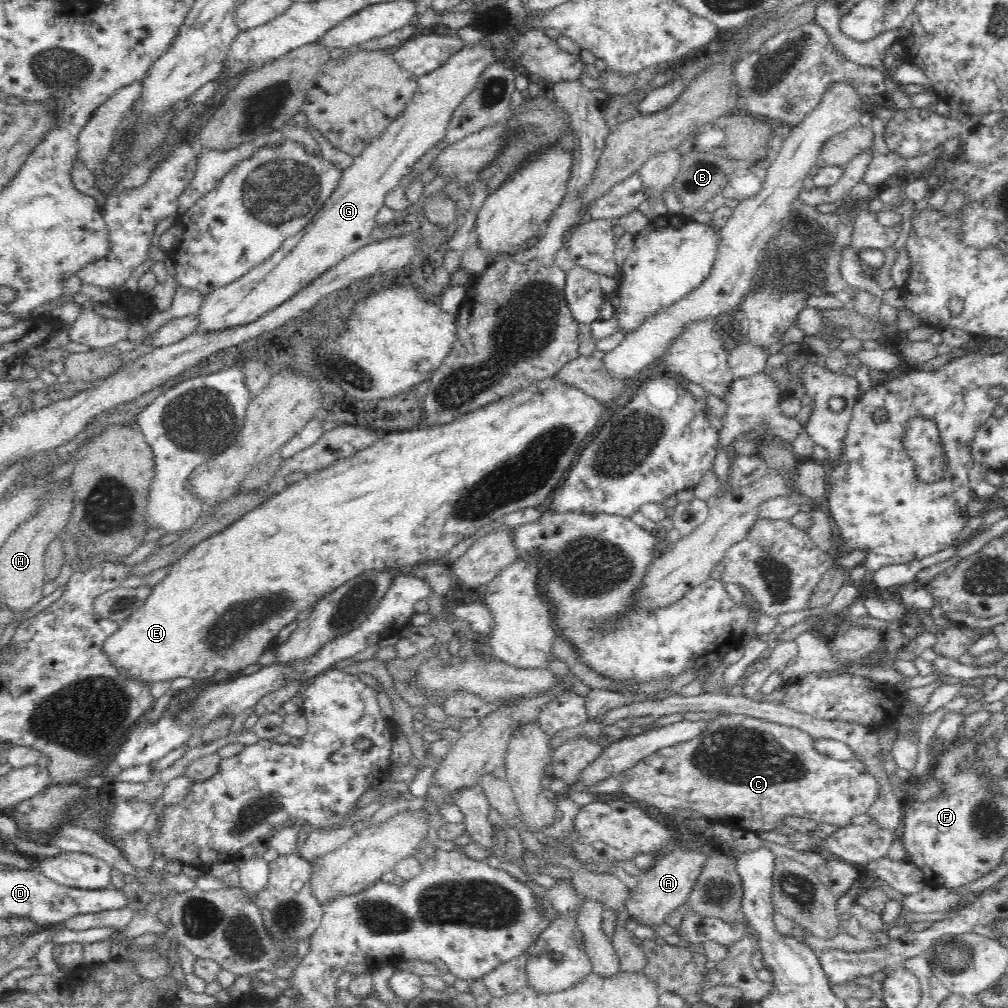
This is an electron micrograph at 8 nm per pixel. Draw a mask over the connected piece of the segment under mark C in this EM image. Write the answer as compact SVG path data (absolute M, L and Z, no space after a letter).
M729 714L708 722L705 734L681 744L662 748L624 771L621 792L636 800L656 806L666 816L676 816L678 810L700 812L708 820L719 821L727 828L778 830L786 816L810 818L818 824L835 824L838 828L852 825L852 818L868 813L881 793L880 782L858 759L838 760L814 749L816 739L805 731L752 718L746 714Z

